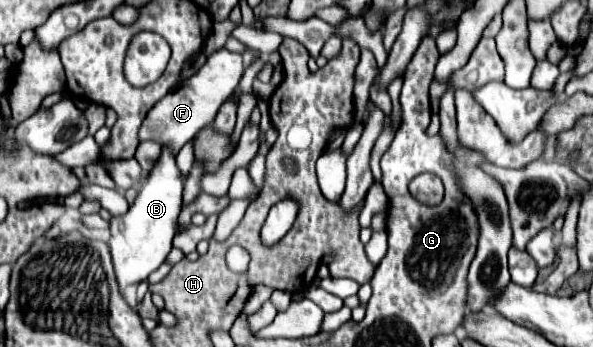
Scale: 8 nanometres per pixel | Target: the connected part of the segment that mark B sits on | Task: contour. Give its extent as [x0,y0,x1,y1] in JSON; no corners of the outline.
[109,145,183,289]

